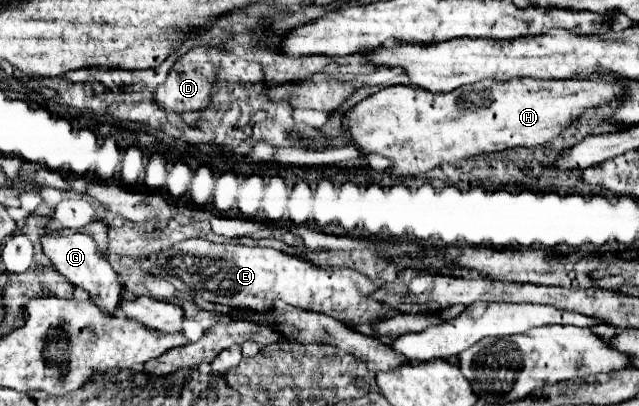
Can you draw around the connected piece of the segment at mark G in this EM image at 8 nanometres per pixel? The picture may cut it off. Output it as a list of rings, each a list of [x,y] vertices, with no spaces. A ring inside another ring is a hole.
[[[75,233],[75,235],[67,235],[67,237],[43,237],[43,251],[45,255],[51,259],[51,263],[55,265],[55,269],[73,285],[83,289],[93,303],[107,315],[113,315],[115,309],[121,303],[121,293],[123,293],[123,283],[119,281],[119,275],[113,271],[113,267],[109,265],[109,261],[97,253],[95,241],[89,235],[83,233]]]

